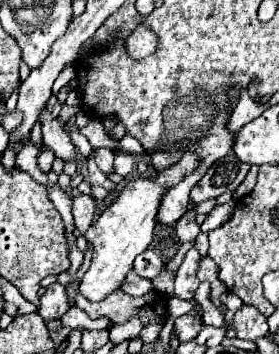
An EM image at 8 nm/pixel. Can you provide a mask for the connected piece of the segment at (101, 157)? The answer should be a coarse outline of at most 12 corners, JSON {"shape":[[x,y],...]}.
{"shape":[[96,149],[94,159],[104,175],[114,173],[114,151]]}

